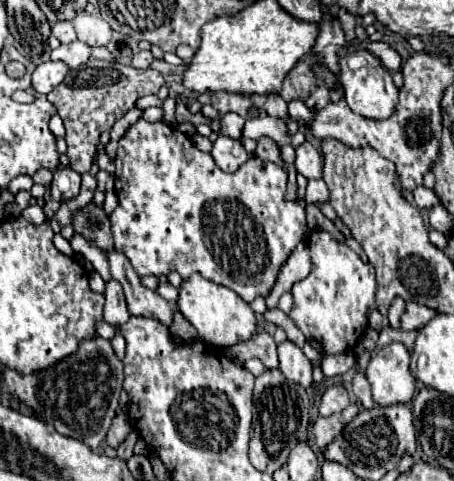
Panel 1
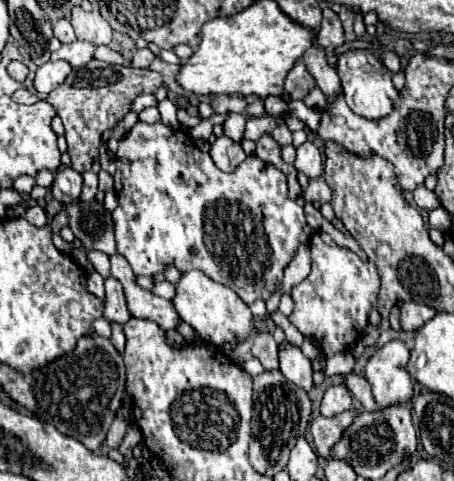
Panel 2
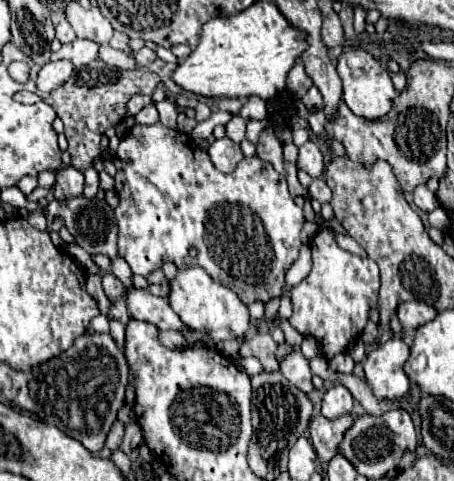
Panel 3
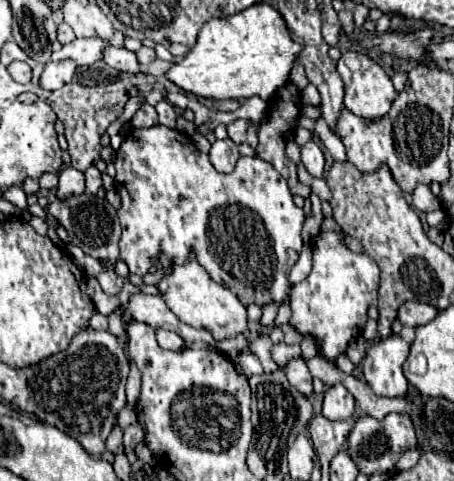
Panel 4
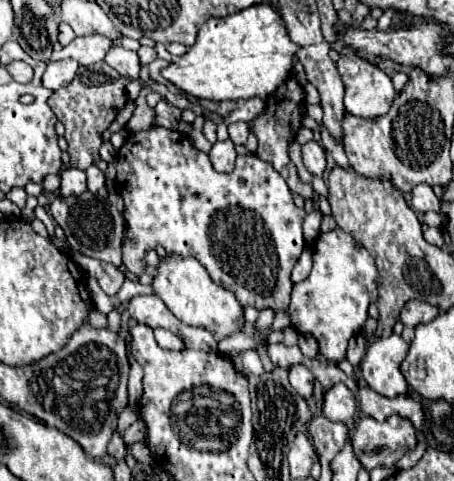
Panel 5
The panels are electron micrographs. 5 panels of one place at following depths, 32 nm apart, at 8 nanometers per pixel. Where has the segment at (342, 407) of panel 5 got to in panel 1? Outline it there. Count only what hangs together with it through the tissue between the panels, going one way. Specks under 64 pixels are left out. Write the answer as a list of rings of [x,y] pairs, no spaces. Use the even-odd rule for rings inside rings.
[[[328,386],[320,400],[318,412],[320,412],[320,416],[330,416],[336,412],[342,412],[348,404],[350,404],[350,396],[344,386]]]

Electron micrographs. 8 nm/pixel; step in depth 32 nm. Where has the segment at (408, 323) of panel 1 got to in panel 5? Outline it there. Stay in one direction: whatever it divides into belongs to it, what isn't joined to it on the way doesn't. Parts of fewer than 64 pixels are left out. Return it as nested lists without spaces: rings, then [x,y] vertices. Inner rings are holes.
[[[410,300],[408,304],[404,304],[402,312],[400,312],[400,320],[404,326],[418,326],[418,324],[426,324],[430,320],[434,320],[438,316],[438,308],[420,300]]]

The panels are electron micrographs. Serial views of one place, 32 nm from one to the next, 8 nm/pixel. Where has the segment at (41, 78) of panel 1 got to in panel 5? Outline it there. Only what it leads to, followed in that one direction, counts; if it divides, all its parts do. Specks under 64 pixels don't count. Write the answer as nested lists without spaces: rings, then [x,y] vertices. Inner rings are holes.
[[[60,60],[60,62],[48,62],[46,72],[42,76],[42,84],[48,90],[58,90],[64,84],[70,84],[76,76],[78,64],[74,60]]]

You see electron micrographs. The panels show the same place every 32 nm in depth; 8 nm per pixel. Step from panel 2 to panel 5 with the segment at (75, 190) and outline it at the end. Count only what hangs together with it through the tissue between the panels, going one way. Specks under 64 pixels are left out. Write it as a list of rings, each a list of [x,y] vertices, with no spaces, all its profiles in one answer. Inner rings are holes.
[[[66,168],[66,170],[60,172],[60,178],[62,178],[62,184],[60,184],[58,194],[62,198],[66,198],[66,196],[80,196],[86,190],[86,174],[82,170]]]

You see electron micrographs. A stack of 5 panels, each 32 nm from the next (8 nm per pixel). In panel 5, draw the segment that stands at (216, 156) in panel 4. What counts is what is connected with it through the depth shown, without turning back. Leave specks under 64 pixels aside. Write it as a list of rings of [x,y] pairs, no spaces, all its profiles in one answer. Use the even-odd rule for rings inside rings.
[[[218,140],[210,150],[210,162],[212,162],[214,170],[218,170],[218,172],[232,172],[236,156],[238,154],[236,154],[232,140],[224,140],[224,142]]]

